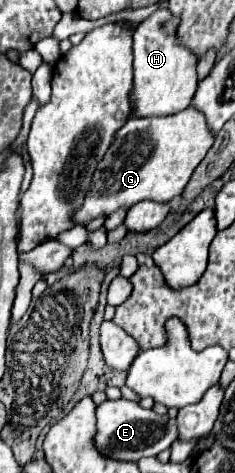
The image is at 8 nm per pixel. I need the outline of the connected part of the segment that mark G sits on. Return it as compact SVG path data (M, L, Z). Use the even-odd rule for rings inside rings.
M185 108L163 118L129 118L115 134L109 150L97 162L83 206L71 216L73 226L87 226L99 216L109 216L119 208L131 208L141 200L167 204L181 196L193 170L213 144L201 112Z

